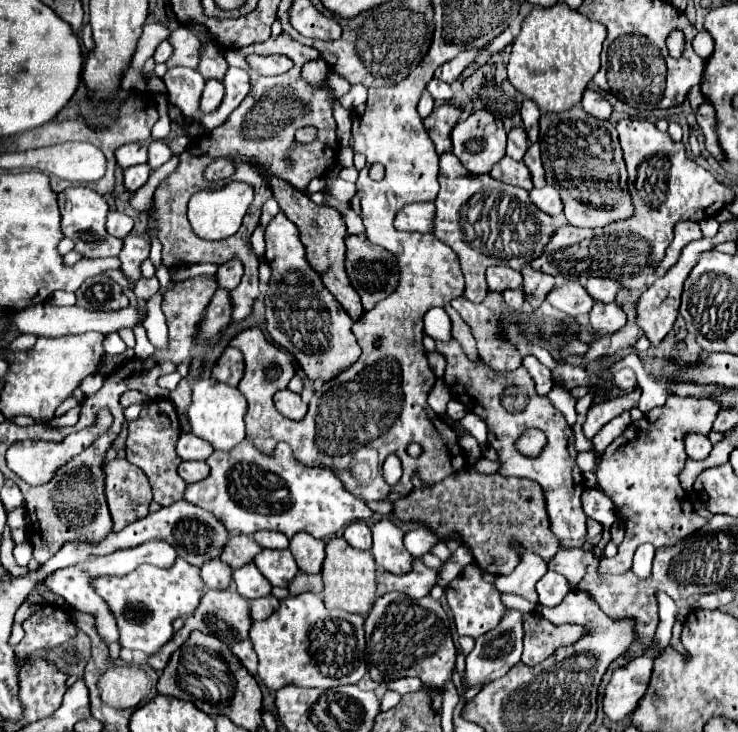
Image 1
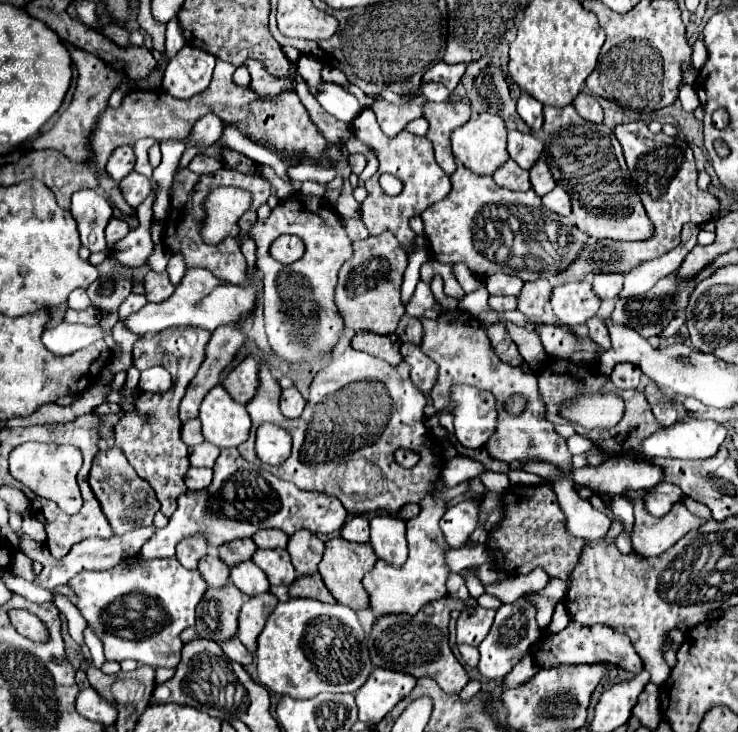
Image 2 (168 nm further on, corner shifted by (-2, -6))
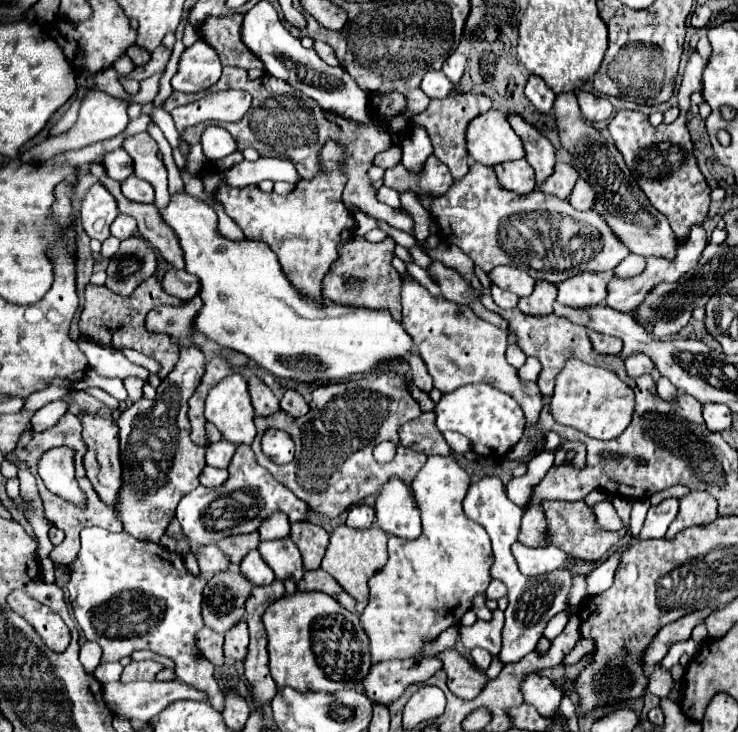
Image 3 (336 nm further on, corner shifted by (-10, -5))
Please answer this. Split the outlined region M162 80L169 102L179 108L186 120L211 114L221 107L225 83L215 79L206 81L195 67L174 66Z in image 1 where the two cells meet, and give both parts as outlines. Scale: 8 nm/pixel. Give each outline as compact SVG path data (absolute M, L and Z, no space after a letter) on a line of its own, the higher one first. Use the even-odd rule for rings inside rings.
M174 66L162 80L167 88L169 102L179 108L186 120L198 118L199 103L206 79L195 67Z
M208 80L205 83L201 100L199 103L199 114L211 114L221 107L225 94L225 83L220 81Z

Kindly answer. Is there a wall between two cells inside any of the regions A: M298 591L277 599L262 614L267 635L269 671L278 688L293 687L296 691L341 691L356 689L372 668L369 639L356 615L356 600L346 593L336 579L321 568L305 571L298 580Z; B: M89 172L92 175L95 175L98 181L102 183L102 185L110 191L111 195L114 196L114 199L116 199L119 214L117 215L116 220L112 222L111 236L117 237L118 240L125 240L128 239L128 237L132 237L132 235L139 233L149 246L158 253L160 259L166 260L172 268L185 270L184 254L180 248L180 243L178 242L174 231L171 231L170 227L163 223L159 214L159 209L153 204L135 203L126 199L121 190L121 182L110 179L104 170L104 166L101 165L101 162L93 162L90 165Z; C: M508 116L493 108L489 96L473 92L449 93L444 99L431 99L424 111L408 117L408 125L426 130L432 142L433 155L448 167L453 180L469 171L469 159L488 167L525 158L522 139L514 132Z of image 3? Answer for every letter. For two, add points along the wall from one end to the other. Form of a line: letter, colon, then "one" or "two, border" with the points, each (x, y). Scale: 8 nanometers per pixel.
A: two, border (297, 592), (306, 590), (325, 592), (335, 598), (345, 608), (354, 612)
B: two, border (119, 213), (129, 214), (135, 220), (137, 232)
C: two, border (492, 108), (478, 114), (466, 127), (465, 147), (469, 158)

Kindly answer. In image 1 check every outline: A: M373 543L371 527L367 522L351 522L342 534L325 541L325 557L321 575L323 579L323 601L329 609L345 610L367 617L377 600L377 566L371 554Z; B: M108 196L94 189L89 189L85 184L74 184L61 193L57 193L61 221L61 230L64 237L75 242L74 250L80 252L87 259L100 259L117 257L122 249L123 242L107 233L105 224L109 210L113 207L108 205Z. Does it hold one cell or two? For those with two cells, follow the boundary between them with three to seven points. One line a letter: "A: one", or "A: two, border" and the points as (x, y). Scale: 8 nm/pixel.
A: two, border (342, 534), (351, 545), (360, 549), (370, 550)
B: one

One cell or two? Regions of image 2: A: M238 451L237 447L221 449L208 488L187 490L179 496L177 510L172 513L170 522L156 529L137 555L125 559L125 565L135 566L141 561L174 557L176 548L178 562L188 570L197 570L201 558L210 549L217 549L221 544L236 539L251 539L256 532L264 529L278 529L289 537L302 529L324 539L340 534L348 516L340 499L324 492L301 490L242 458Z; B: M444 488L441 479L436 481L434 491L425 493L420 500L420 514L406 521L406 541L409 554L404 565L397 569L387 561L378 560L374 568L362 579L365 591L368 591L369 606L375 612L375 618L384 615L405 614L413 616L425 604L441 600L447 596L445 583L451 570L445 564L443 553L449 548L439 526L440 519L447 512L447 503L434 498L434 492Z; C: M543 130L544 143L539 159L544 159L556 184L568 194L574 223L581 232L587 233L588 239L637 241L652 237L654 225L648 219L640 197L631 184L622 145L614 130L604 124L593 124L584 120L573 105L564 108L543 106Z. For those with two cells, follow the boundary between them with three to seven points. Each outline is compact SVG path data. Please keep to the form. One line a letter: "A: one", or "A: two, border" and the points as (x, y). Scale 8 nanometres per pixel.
A: two, border (176, 547), (186, 535), (198, 533), (207, 540), (211, 548)
B: one
C: one

